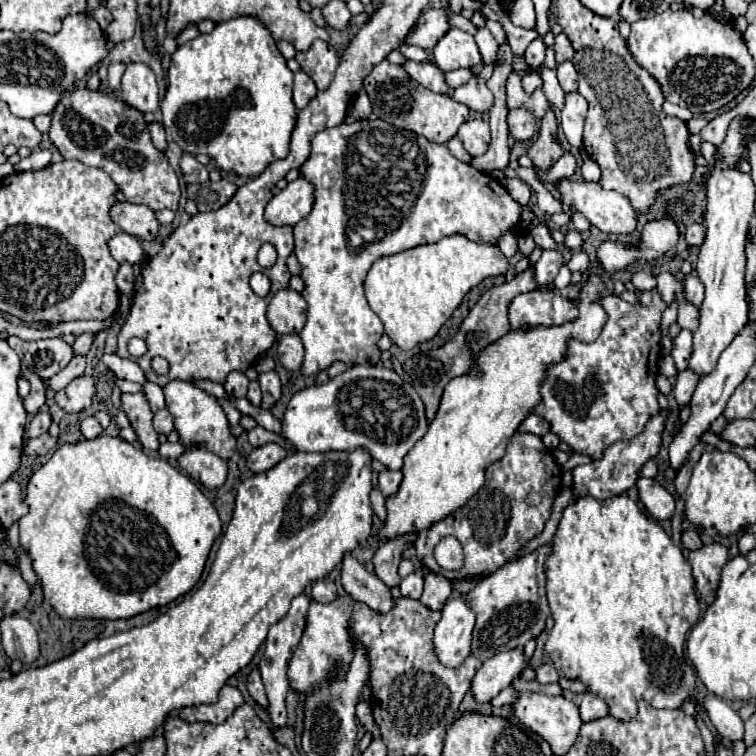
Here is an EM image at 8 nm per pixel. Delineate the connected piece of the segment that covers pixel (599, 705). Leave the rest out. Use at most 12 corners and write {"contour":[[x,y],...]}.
{"contour":[[584,693],[582,721],[606,717],[608,705],[594,693]]}

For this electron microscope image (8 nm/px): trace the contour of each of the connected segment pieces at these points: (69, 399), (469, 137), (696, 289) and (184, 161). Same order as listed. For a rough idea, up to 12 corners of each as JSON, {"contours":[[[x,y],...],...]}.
{"contours":[[[76,377],[54,401],[66,413],[80,413],[96,397],[96,381]],[[486,119],[466,121],[458,137],[472,157],[490,147]],[[694,275],[684,279],[684,299],[700,307],[704,287]],[[188,153],[180,159],[188,185],[208,181],[208,169]]]}

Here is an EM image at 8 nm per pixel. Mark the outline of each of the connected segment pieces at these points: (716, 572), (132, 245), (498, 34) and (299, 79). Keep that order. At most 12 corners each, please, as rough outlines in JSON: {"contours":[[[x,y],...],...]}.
{"contours":[[[720,543],[690,551],[698,599],[710,605],[728,549]],[[118,233],[108,243],[118,263],[142,263],[144,249],[128,233]],[[484,16],[486,27],[499,45],[506,42],[502,26]],[[304,71],[294,73],[294,105],[304,109],[316,93]]]}

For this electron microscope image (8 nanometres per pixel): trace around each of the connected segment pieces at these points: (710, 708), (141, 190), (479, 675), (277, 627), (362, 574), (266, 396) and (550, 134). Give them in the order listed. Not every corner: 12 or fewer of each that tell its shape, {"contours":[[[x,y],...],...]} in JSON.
{"contours":[[[712,695],[704,709],[722,739],[742,741],[744,721]],[[64,91],[48,137],[130,203],[178,209],[178,177],[144,113]],[[522,649],[486,659],[472,695],[488,703],[524,669]],[[292,599],[264,641],[260,675],[274,729],[286,727],[288,665],[310,599]],[[350,553],[342,559],[342,587],[376,613],[394,607],[390,587]],[[274,371],[260,373],[262,409],[280,399],[280,379]],[[550,109],[540,121],[538,139],[528,157],[536,169],[554,167],[562,147],[556,145],[556,117]]]}

